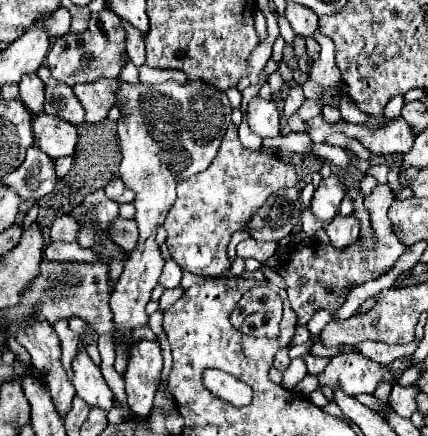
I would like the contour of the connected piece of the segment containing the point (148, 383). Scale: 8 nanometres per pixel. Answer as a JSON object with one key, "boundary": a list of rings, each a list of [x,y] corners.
{"boundary":[[[141,341],[135,353],[129,357],[125,379],[125,391],[129,397],[129,407],[139,417],[149,417],[153,407],[153,395],[161,381],[163,357],[159,343]]]}

